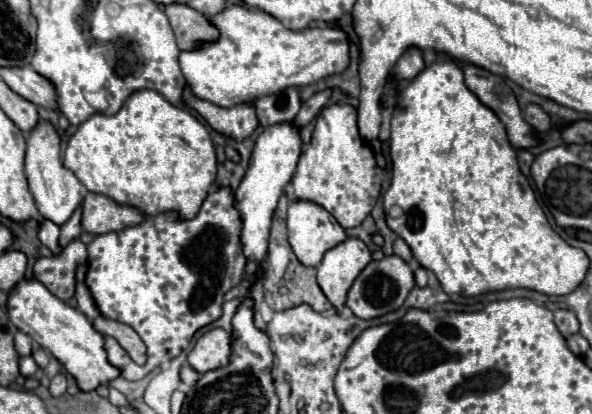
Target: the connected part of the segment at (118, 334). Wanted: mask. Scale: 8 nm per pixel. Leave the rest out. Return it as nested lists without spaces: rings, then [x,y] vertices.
[[[98,316],[98,318],[92,322],[92,326],[94,326],[96,332],[100,332],[100,334],[116,338],[116,342],[118,342],[130,356],[136,356],[136,354],[140,354],[140,352],[146,348],[144,342],[140,340],[140,336],[138,336],[130,326],[126,326],[126,324],[122,324],[122,322],[114,322],[114,320],[108,320],[108,318],[104,318],[104,316]]]

